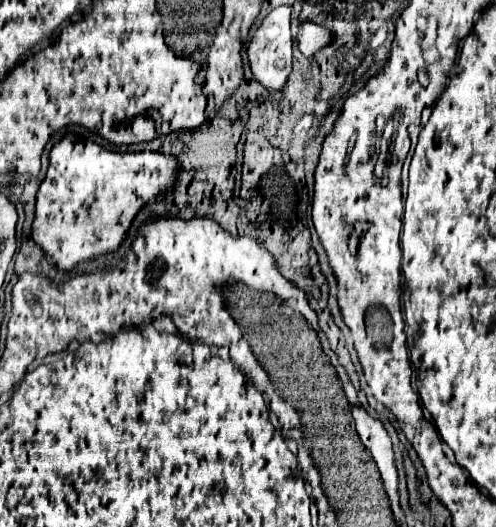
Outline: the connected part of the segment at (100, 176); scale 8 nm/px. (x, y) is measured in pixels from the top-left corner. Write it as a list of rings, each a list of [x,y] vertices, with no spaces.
[[[66,132],[64,138],[60,142],[56,142],[50,150],[50,164],[48,164],[48,170],[46,170],[46,176],[44,180],[40,182],[38,186],[38,192],[36,192],[36,218],[34,218],[34,224],[32,224],[32,238],[36,240],[36,244],[44,250],[44,254],[64,272],[70,272],[74,270],[80,262],[86,262],[86,260],[92,260],[92,258],[98,258],[98,256],[106,256],[106,254],[114,254],[118,248],[120,248],[120,242],[124,240],[124,234],[128,232],[134,216],[138,214],[138,210],[146,204],[146,200],[154,200],[160,192],[166,192],[172,188],[172,182],[174,178],[178,176],[178,162],[174,156],[166,156],[166,154],[160,154],[160,152],[152,152],[152,150],[142,150],[142,152],[132,152],[130,148],[122,150],[122,152],[114,152],[114,150],[108,150],[92,140],[82,140],[78,134],[74,132]]]

